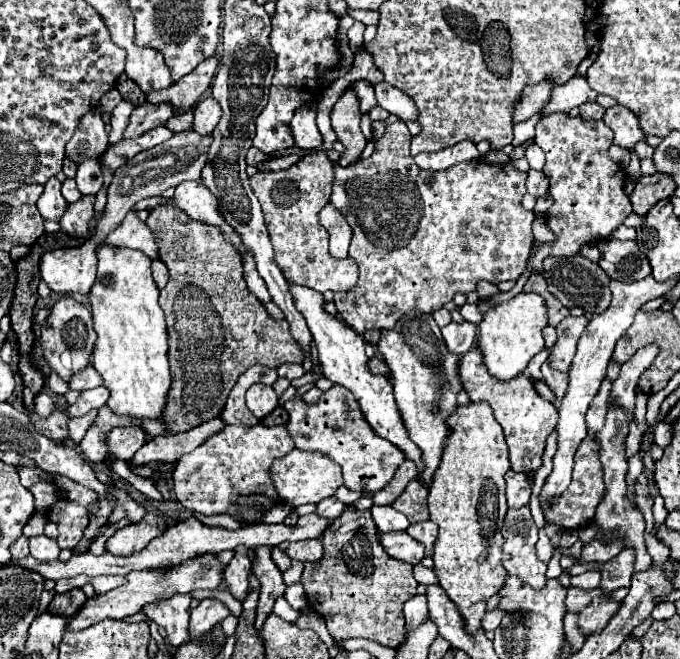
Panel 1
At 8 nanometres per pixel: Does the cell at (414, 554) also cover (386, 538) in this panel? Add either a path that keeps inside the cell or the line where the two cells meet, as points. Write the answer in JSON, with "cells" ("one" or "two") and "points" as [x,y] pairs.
{"cells":"one","points":[[408,542]]}

